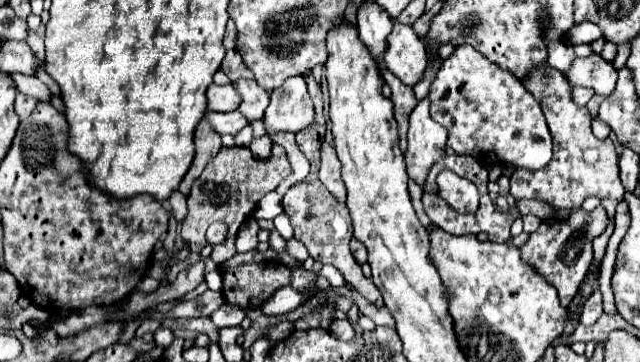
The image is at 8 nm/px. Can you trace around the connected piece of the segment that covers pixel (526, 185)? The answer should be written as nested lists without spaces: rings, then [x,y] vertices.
[[[546,64],[546,70],[536,70],[536,74],[530,74],[530,78],[526,78],[526,82],[522,84],[526,86],[526,90],[534,94],[534,98],[542,106],[548,128],[552,132],[554,154],[552,154],[552,160],[542,170],[536,170],[536,172],[516,170],[510,176],[510,194],[516,200],[544,198],[554,208],[562,208],[562,210],[580,208],[588,196],[622,200],[624,186],[618,174],[618,156],[616,156],[614,144],[612,140],[598,140],[592,134],[592,128],[590,128],[592,116],[588,108],[580,108],[572,102],[572,96],[570,96],[572,86],[566,82],[564,74]]]

